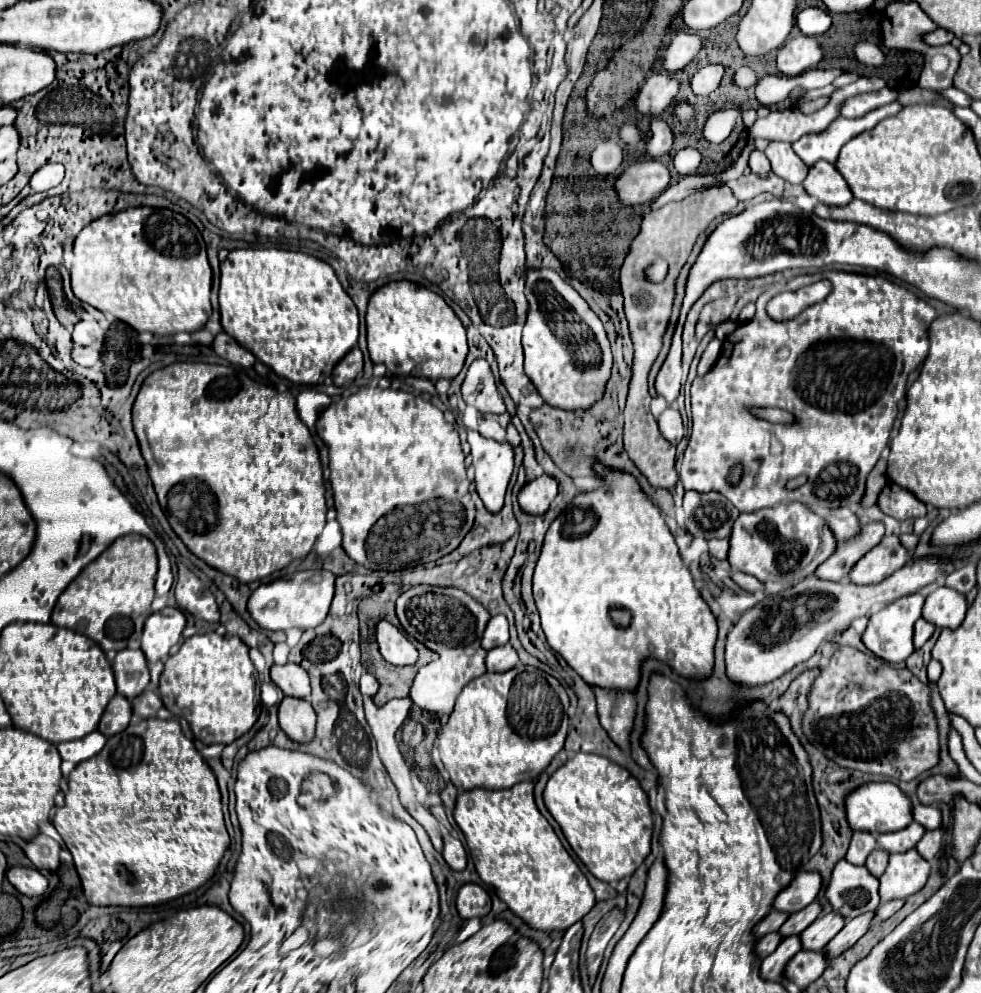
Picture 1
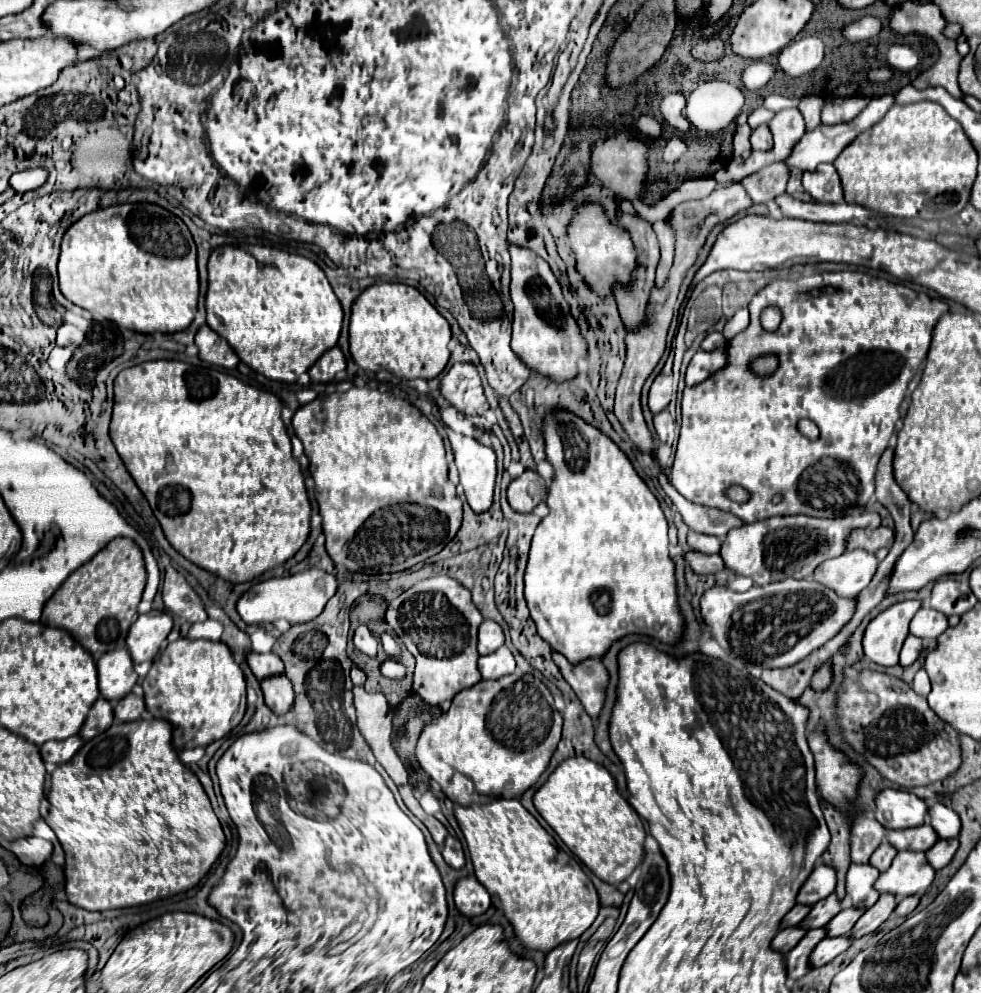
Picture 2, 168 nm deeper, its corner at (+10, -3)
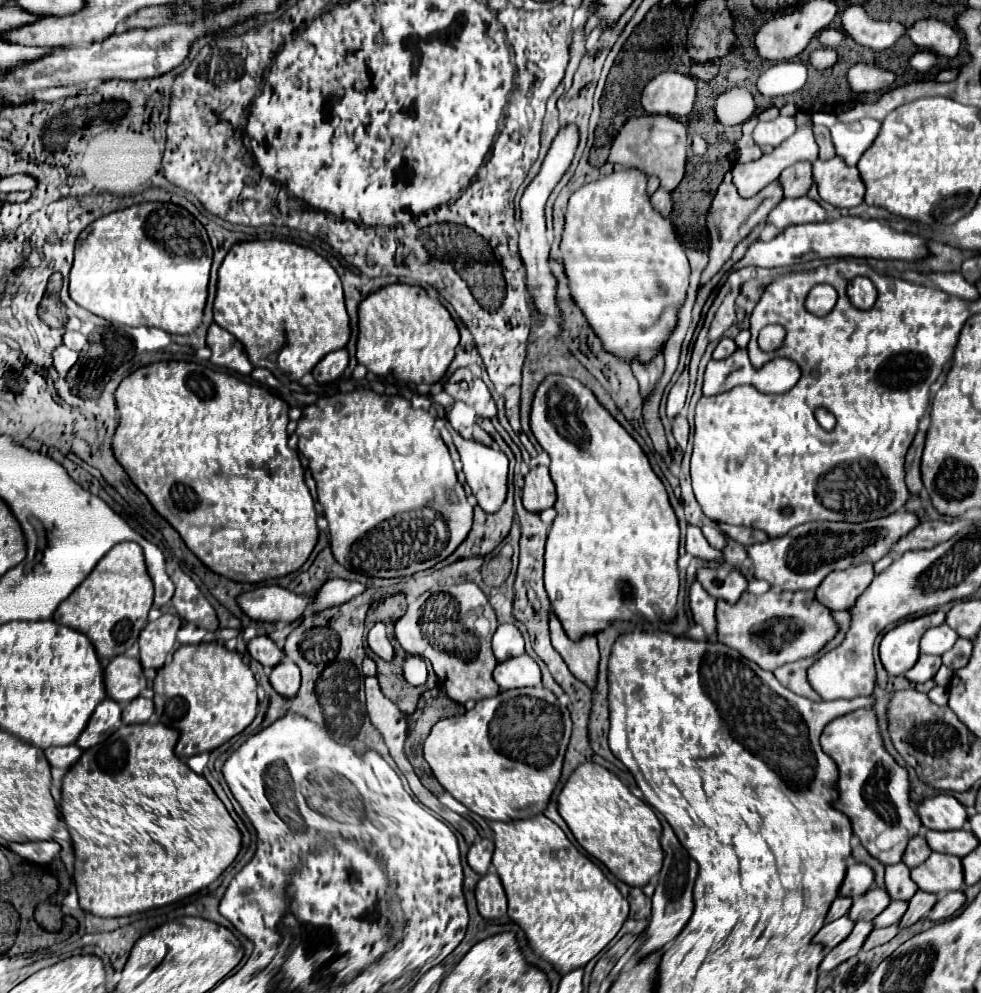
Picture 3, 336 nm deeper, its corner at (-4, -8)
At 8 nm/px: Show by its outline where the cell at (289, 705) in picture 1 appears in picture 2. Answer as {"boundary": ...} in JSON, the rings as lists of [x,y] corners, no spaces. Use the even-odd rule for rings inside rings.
{"boundary":[[[285,675],[261,681],[261,689],[265,695],[267,707],[275,715],[283,715],[283,713],[291,711],[293,701],[295,701],[295,691],[293,691],[293,685],[289,683],[289,679]]]}

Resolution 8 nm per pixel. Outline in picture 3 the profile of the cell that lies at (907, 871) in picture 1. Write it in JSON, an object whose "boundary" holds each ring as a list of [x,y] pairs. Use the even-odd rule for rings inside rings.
{"boundary":[[[933,852],[923,864],[911,870],[911,878],[925,892],[939,892],[939,896],[959,890],[963,886],[963,866],[959,856]]]}

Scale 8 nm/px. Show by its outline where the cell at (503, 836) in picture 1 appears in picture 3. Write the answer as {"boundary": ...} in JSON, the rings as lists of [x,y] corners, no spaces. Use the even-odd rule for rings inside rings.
{"boundary":[[[547,816],[491,822],[491,826],[495,830],[493,866],[509,898],[509,918],[523,928],[535,954],[549,960],[561,976],[583,968],[617,936],[629,916],[629,902]]]}

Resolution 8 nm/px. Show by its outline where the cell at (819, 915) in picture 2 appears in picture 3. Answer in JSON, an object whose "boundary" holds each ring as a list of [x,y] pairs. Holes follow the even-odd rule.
{"boundary":[[[871,888],[863,896],[853,900],[853,906],[849,910],[851,920],[873,920],[879,916],[887,906],[891,904],[891,896],[887,894],[885,888]]]}

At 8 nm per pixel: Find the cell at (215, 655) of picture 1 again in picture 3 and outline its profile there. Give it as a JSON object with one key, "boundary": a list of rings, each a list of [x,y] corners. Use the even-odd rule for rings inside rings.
{"boundary":[[[215,642],[179,646],[173,652],[173,660],[157,670],[153,682],[159,722],[179,730],[175,754],[185,760],[185,756],[211,752],[243,732],[255,718],[257,708],[257,682],[253,680],[253,672],[241,662],[237,652],[229,652]]]}

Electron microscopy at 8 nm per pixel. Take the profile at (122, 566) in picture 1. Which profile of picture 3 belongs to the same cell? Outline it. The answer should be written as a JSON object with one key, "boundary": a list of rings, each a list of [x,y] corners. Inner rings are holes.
{"boundary":[[[121,542],[113,546],[79,588],[59,604],[53,620],[83,632],[93,642],[99,658],[115,658],[137,642],[141,628],[147,624],[151,606],[153,582],[147,574],[143,552],[135,542]]]}

